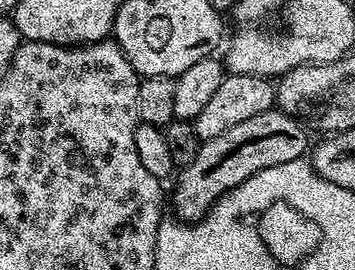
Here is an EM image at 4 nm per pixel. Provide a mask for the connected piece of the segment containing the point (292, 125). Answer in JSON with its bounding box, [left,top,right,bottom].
[170,110,310,222]

